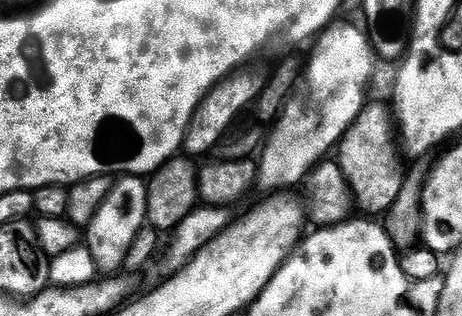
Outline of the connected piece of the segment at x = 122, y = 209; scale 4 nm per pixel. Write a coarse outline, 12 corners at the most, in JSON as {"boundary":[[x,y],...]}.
{"boundary":[[140,175],[113,184],[86,226],[97,270],[116,275],[148,220]]}

